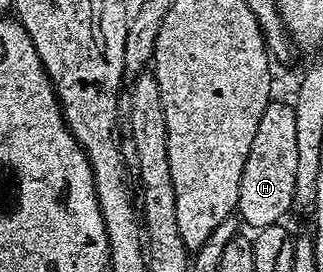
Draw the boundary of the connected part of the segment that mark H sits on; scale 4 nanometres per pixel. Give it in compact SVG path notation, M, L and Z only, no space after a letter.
M279 97L273 98L262 112L258 130L254 132L254 142L250 144L250 154L242 169L242 185L238 189L236 211L239 218L252 229L269 227L281 222L287 211L293 210L294 176L298 173L298 148L296 144L296 122L292 103L283 103Z

